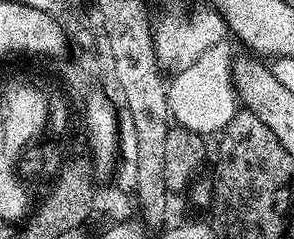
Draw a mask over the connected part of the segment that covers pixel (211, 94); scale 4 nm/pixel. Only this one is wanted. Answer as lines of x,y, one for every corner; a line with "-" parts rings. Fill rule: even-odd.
223,41
205,50
192,65
188,65
182,71
175,72
171,78
173,80
170,79
167,82
165,88
168,114
177,126
184,127
190,132
196,132
197,135
210,137
212,133
219,134
238,110
233,79
234,54
232,55
232,49
228,44
229,42

